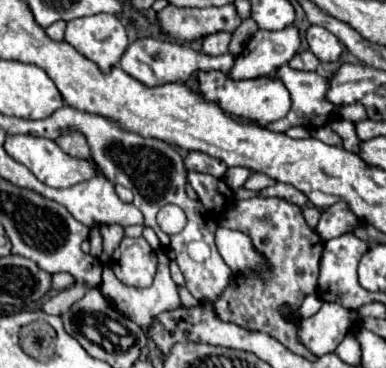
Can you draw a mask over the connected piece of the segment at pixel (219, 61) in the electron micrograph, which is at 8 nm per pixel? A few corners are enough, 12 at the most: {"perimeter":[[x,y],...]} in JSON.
{"perimeter":[[138,38],[120,68],[148,88],[228,72],[208,56],[176,40]]}

